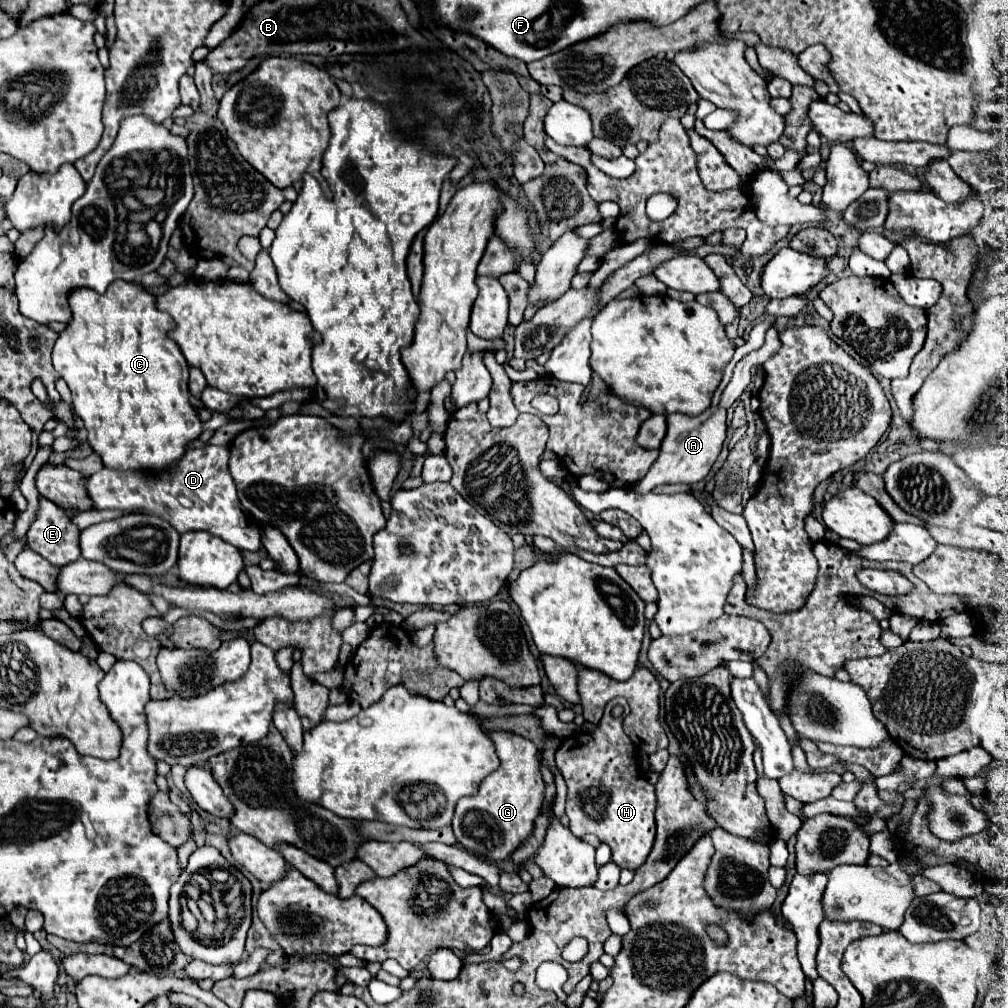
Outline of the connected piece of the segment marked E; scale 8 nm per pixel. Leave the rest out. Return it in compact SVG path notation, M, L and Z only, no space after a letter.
M39 498L39 510L27 530L27 546L49 560L53 566L65 566L81 556L79 528L49 498Z

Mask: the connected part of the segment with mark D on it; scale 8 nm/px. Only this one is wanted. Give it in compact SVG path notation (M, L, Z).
M201 446L191 448L181 458L181 462L163 474L143 474L143 472L115 472L103 468L93 474L93 486L89 488L91 500L97 510L143 510L151 516L167 520L179 534L189 530L205 530L221 536L225 542L237 546L239 550L259 552L261 536L259 524L243 510L233 478L227 468L229 450L225 446Z

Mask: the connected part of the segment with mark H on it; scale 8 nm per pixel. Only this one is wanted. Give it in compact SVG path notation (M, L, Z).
M611 700L599 728L593 734L585 732L565 738L555 760L569 790L567 816L571 832L579 838L595 834L601 842L611 846L611 860L619 868L637 870L647 860L655 840L657 796L655 786L647 782L637 764L633 742L623 732L625 716L627 700Z

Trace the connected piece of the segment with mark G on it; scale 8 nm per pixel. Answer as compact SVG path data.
M505 730L491 732L491 740L501 764L481 782L475 796L467 796L457 802L453 832L459 844L481 860L499 862L511 856L513 850L531 836L533 820L539 816L545 786L539 770L539 750L531 740Z

